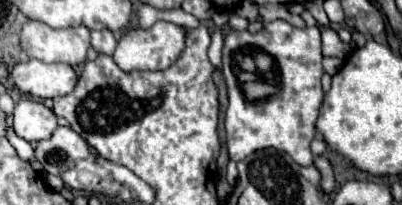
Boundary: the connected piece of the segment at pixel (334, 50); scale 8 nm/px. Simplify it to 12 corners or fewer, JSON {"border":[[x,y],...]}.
{"border":[[322,29],[322,55],[346,59],[352,45],[334,29]]}

